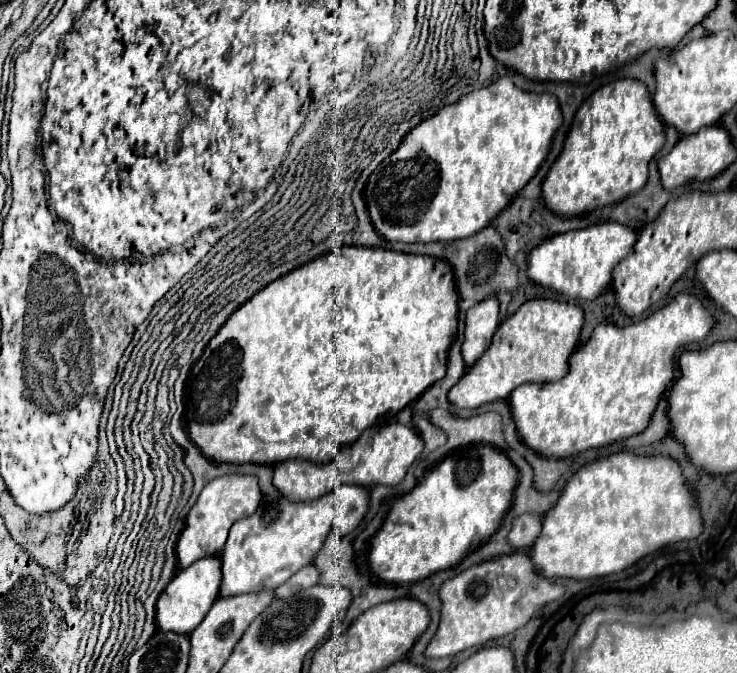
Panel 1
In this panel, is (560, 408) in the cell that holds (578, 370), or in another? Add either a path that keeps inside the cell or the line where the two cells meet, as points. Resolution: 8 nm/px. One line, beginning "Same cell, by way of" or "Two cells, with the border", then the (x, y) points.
Same cell, by way of (568, 390)

